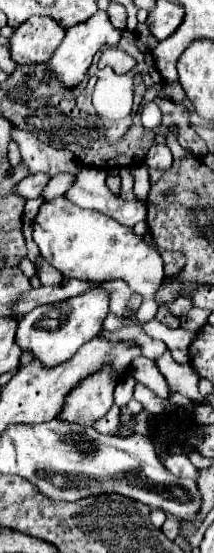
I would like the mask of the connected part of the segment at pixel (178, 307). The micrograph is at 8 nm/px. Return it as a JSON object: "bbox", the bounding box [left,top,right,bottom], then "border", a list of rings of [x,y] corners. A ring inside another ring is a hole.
{"bbox":[158,298,192,317],"border":[[[178,298],[178,300],[170,304],[161,304],[158,307],[167,308],[176,317],[183,317],[191,310],[192,304],[189,299]]]}

